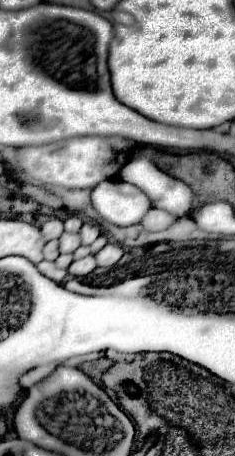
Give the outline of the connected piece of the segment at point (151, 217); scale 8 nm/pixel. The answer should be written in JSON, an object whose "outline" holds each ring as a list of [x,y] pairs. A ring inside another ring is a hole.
{"outline":[[[151,208],[145,216],[143,216],[143,222],[141,226],[149,232],[159,232],[159,230],[165,230],[169,228],[171,224],[175,222],[175,216],[167,214],[165,210],[157,210],[157,208]]]}

